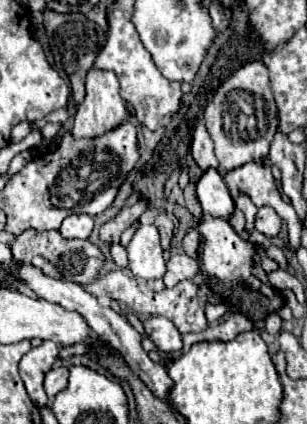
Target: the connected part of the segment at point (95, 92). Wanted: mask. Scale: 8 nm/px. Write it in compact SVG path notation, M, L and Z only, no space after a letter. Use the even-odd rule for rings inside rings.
M89 70L87 74L87 96L77 106L73 116L73 136L97 138L127 118L127 104L119 96L119 82L113 72Z

